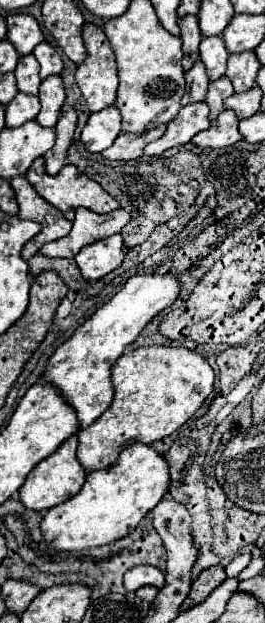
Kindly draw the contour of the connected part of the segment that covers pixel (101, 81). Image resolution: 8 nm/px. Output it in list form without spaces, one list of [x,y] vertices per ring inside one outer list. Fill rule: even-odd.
[[[84,24],[82,32],[88,56],[76,70],[76,84],[90,112],[98,112],[114,104],[116,100],[116,86],[118,86],[116,60],[102,28],[94,24]]]

